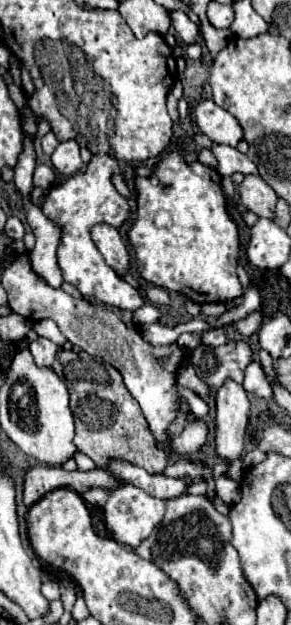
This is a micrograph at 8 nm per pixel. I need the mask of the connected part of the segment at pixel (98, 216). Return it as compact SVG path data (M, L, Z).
M108 154L92 156L92 160L86 166L86 172L66 178L62 184L58 184L58 188L56 186L50 188L50 192L42 204L42 212L50 220L54 220L62 226L62 240L60 240L60 248L58 248L58 266L64 274L64 280L72 282L84 296L92 296L102 304L118 306L122 310L134 312L140 306L144 306L142 294L134 286L130 286L124 278L120 278L106 264L102 254L90 240L90 226L104 222L104 224L118 228L128 218L128 202L126 202L126 198L120 196L120 192L110 182L110 176L116 172L120 174L122 170L112 156L108 156Z

